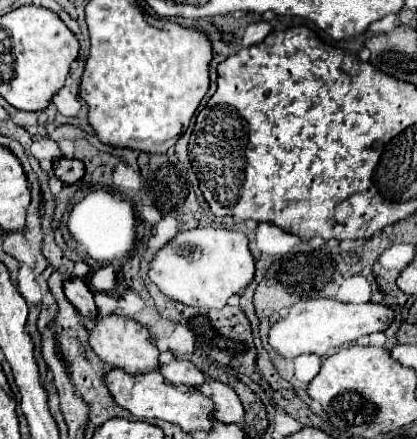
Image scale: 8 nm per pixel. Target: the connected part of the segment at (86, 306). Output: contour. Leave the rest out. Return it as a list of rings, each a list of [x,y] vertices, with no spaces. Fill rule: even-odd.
[[[80,278],[66,280],[64,282],[64,294],[86,320],[92,322],[96,318],[98,308],[94,304],[94,296],[92,296],[92,292],[84,280],[80,280]]]

